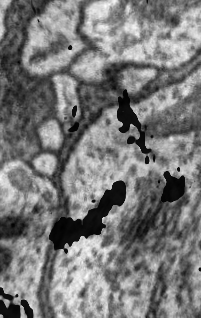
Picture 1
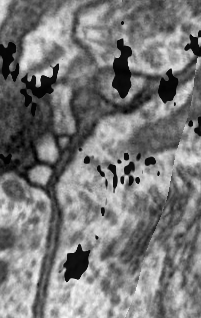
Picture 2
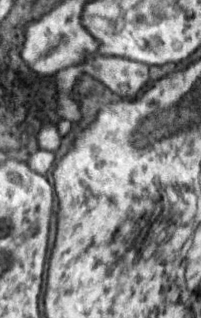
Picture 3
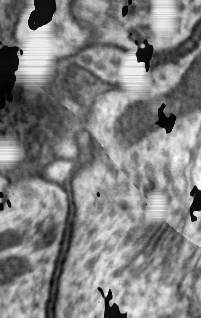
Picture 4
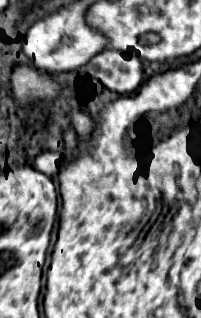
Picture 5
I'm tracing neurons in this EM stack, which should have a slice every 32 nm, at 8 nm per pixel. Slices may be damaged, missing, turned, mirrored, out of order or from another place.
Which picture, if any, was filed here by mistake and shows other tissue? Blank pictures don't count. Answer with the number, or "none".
none

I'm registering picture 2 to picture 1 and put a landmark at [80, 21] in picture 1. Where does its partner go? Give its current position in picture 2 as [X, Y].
[72, 27]

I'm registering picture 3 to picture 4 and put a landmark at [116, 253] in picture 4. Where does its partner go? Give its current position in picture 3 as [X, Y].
[104, 249]

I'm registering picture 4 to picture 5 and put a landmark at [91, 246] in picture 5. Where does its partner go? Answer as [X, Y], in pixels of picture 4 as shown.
[102, 251]

